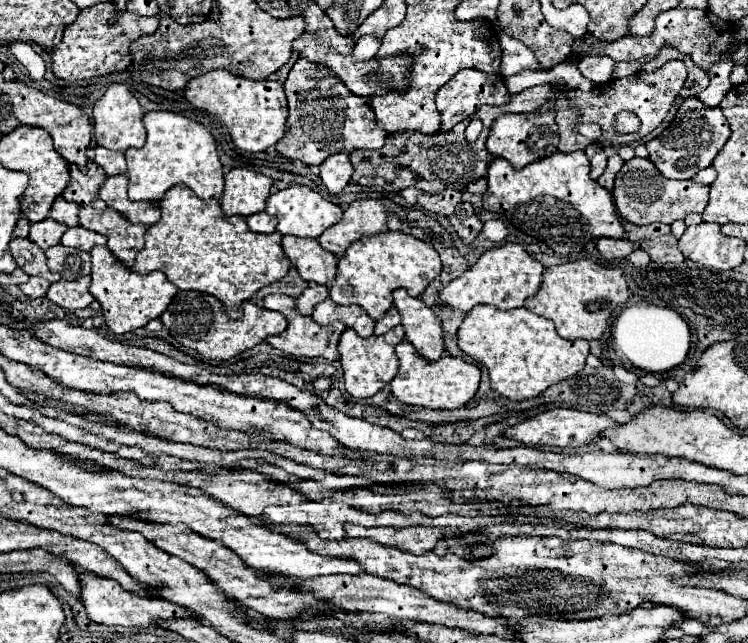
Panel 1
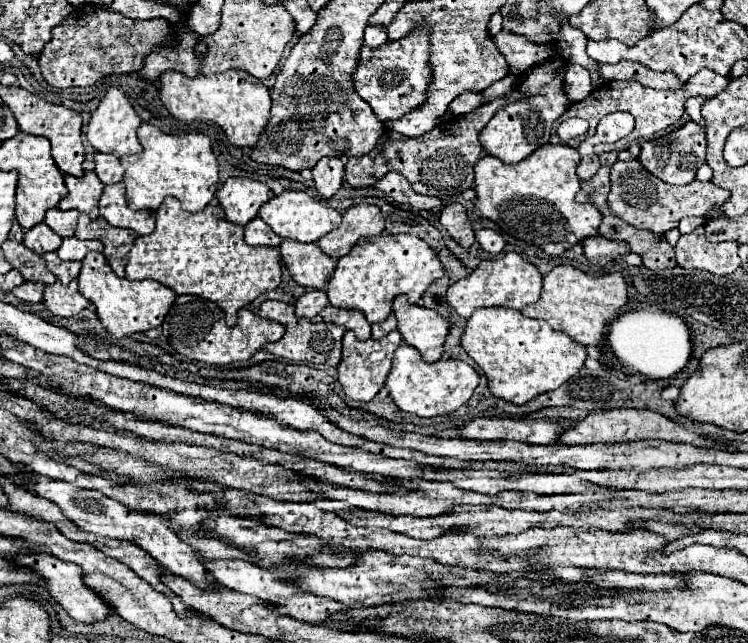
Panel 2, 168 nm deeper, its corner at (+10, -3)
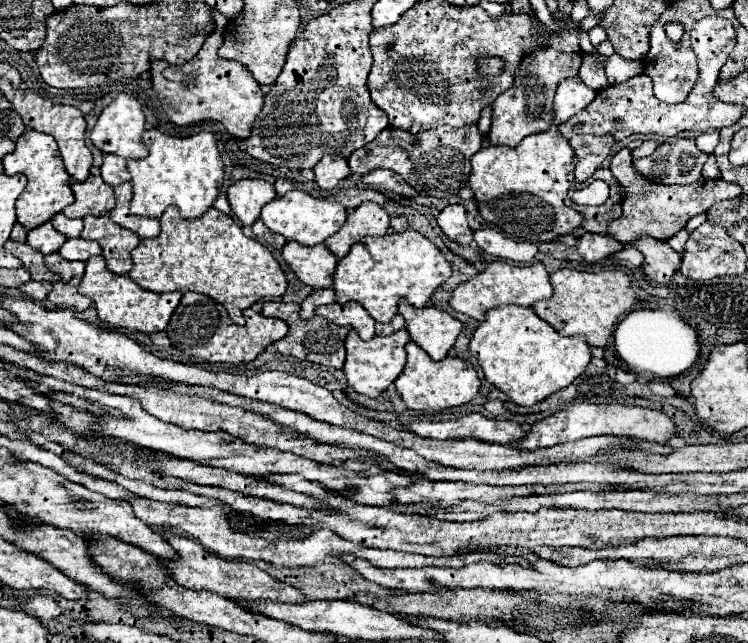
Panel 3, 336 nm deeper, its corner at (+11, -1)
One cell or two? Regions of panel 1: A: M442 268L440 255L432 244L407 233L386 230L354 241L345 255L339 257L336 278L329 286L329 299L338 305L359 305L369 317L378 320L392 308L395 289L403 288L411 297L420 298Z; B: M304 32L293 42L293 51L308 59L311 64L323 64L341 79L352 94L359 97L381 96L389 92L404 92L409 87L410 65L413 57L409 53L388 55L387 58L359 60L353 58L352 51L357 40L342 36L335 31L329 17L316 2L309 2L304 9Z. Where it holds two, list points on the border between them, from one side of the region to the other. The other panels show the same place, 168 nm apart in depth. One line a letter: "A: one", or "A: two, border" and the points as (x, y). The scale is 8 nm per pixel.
A: one
B: one

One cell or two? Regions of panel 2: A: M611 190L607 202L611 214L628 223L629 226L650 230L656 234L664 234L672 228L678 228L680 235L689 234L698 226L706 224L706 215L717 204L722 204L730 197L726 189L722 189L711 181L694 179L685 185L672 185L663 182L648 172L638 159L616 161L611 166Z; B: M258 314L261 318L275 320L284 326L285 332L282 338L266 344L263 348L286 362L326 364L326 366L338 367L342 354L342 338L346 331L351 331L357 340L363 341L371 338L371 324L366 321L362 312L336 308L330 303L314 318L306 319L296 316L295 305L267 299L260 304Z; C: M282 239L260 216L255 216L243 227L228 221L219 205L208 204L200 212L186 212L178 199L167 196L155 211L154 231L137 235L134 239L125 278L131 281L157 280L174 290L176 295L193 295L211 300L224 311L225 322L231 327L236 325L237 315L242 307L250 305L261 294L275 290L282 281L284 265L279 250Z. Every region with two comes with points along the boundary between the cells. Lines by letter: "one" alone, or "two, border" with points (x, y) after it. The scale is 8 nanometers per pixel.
A: two, border (704, 217), (684, 216), (679, 220), (677, 227)
B: two, border (310, 320), (313, 322), (340, 324), (347, 330)
C: two, border (243, 227), (243, 238), (249, 244), (275, 245), (278, 247)

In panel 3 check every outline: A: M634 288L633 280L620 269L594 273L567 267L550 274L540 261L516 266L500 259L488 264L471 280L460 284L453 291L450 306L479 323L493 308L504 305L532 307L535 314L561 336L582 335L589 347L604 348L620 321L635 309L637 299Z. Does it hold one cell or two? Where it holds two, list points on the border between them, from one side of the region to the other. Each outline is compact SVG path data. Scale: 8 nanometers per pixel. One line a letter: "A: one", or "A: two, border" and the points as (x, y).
A: two, border (550, 274), (549, 280), (552, 294), (547, 298), (538, 299), (532, 306)

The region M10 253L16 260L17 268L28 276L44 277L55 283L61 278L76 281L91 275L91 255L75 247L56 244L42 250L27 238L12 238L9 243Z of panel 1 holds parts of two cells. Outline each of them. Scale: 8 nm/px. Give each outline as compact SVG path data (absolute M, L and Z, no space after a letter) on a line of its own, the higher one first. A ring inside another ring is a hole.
M12 238L9 249L16 260L17 268L22 269L28 276L44 277L51 283L60 281L60 274L53 273L48 267L45 250L30 239Z
M56 244L45 250L48 267L61 278L76 281L91 275L91 255L75 247Z

